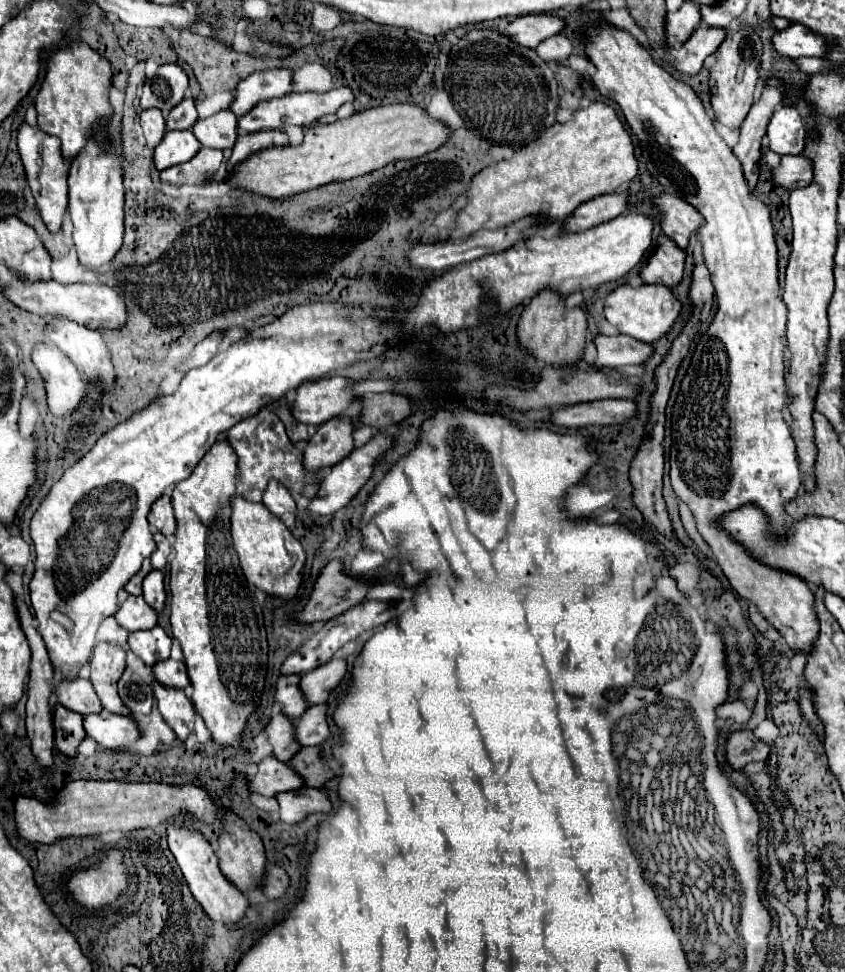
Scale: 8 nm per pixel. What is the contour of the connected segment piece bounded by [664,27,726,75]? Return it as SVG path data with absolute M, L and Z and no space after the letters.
M696 27L694 33L678 49L676 47L666 49L664 57L670 63L674 63L676 71L686 73L686 75L696 75L702 69L704 59L718 49L724 35L726 35L726 29Z

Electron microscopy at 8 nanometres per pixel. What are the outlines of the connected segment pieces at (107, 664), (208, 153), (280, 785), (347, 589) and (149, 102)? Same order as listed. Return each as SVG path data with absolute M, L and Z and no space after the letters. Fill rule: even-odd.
M98 643L92 659L90 659L90 681L94 685L94 691L98 693L102 707L118 713L118 715L128 715L134 717L130 713L130 709L126 709L126 705L122 703L122 699L118 697L118 689L116 683L122 677L126 667L126 655L120 647L108 645L108 643Z
M202 147L194 159L174 167L174 169L166 169L160 173L160 181L168 183L168 185L194 185L200 187L204 183L208 183L216 171L220 169L222 163L222 151L218 149L206 149Z
M264 757L258 763L258 773L254 777L248 777L246 785L250 793L274 797L280 791L302 787L302 781L298 781L298 777L294 777L294 773L286 769L286 763L274 761L274 757Z
M330 561L318 575L304 609L292 617L298 623L328 621L362 603L368 587L342 573L340 561Z
M168 63L160 65L156 71L156 77L146 81L140 95L140 107L142 109L160 109L170 111L176 107L188 89L188 75L180 65Z

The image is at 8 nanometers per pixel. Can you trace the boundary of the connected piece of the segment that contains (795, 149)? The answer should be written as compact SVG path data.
M780 107L768 123L768 149L780 155L800 155L806 143L806 127L796 107Z

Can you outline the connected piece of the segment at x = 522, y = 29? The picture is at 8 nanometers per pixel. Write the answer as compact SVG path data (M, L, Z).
M546 13L522 15L516 21L508 23L504 33L510 33L510 37L514 37L514 41L518 41L520 45L536 49L538 43L560 33L564 29L564 25L566 25L564 19L550 15L550 13L548 15Z

